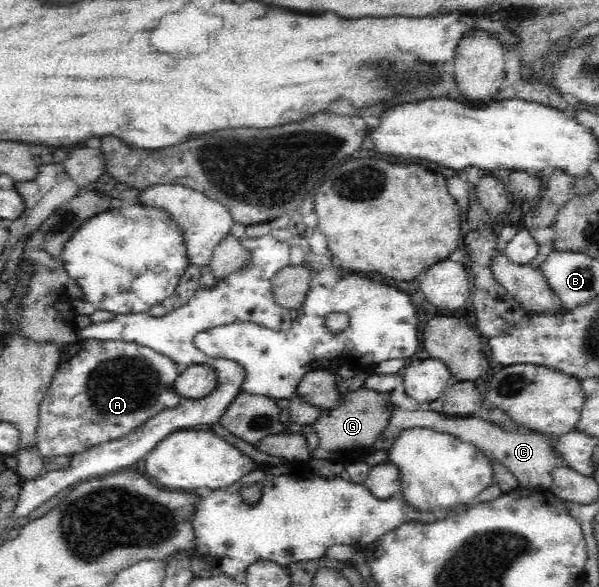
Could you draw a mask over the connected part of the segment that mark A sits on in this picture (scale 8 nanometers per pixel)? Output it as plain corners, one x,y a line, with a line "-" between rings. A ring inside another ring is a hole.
78,340
67,347
40,405
35,446
42,457
76,456
97,445
135,433
150,417
176,408
183,400
174,390
178,364
147,346
123,341

